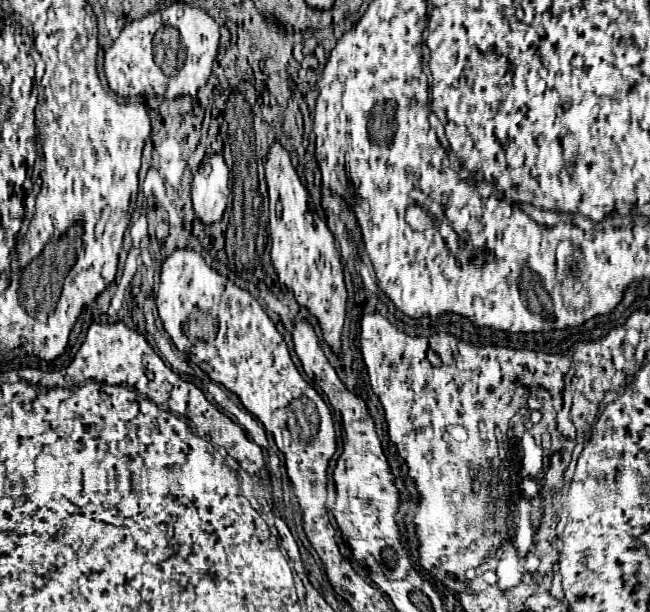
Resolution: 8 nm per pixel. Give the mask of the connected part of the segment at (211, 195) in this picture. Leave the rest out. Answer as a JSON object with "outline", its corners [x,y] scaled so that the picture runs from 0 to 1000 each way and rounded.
{"outline":[[[340,252],[318,255],[294,304],[297,340],[312,366],[340,359],[352,330],[352,278]]]}

